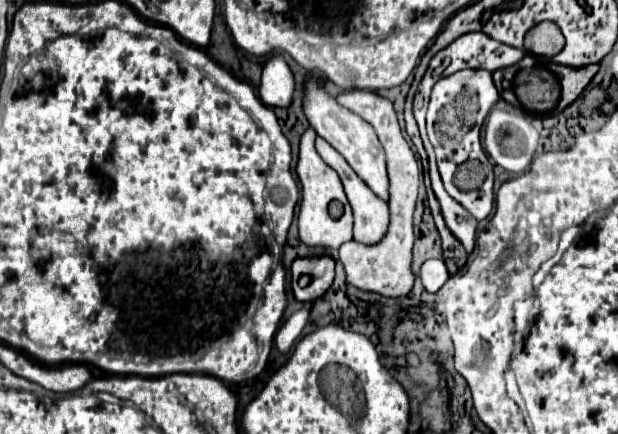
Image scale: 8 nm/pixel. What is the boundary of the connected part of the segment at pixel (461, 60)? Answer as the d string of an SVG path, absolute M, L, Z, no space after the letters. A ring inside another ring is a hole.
M470 32L464 33L462 37L458 37L456 41L452 41L446 49L438 51L434 55L434 59L430 61L428 65L428 73L426 73L426 83L434 83L438 81L440 77L446 77L446 75L452 75L460 69L466 69L466 67L472 67L472 69L488 69L488 71L498 71L498 69L504 69L504 67L510 67L510 65L516 65L526 53L520 51L520 49L514 49L510 45L504 45L492 37L488 37L486 33Z

